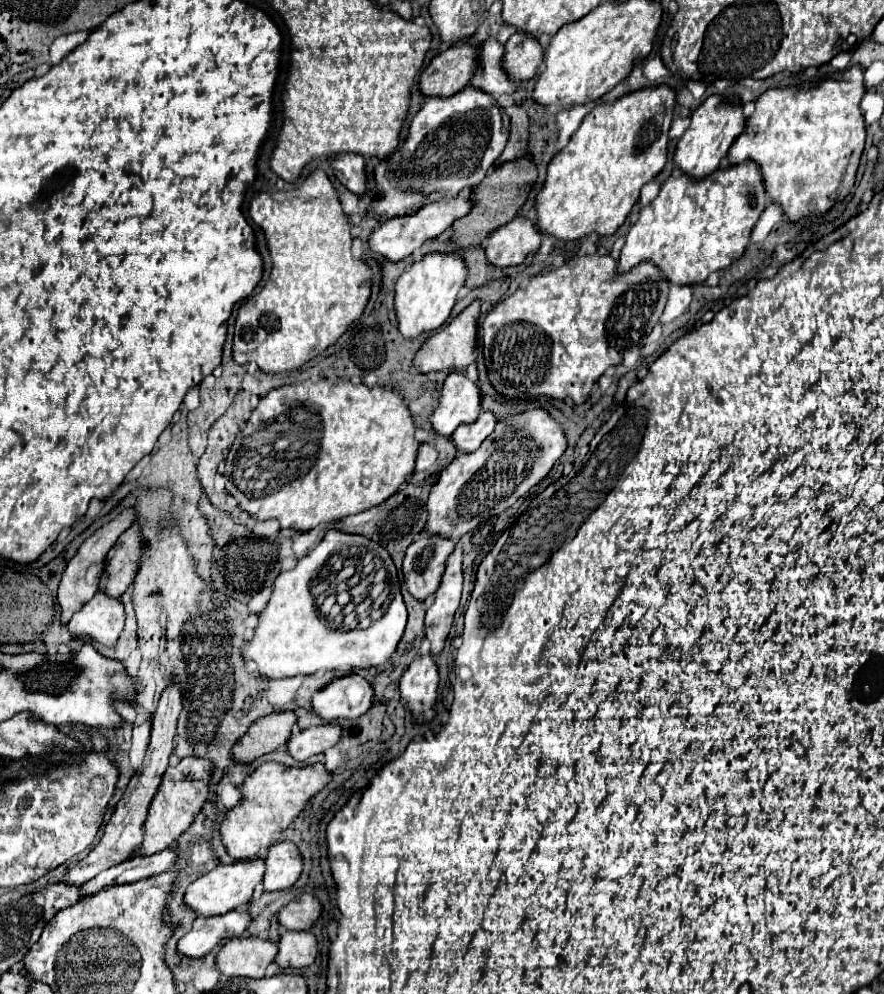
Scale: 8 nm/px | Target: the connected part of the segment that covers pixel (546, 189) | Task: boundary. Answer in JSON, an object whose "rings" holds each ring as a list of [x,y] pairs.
{"rings":[[[663,83],[631,91],[613,103],[595,105],[565,149],[549,163],[545,185],[535,201],[539,229],[563,241],[575,241],[591,231],[615,233],[639,201],[641,187],[667,161],[675,101],[677,91]]]}

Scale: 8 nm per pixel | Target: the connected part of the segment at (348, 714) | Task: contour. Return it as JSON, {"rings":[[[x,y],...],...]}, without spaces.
{"rings":[[[347,675],[331,681],[313,695],[313,711],[325,719],[357,719],[375,703],[375,689],[361,675]]]}

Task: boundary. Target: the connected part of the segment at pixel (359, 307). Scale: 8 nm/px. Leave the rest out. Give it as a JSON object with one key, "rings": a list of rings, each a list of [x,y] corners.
{"rings":[[[315,169],[299,191],[257,193],[249,203],[249,215],[265,231],[273,257],[273,271],[265,287],[253,295],[253,303],[247,299],[239,307],[233,359],[239,365],[255,361],[265,373],[295,371],[333,345],[347,331],[347,327],[363,315],[371,295],[373,273],[365,259],[355,259],[351,253],[351,223],[347,221],[335,185],[323,169]]]}

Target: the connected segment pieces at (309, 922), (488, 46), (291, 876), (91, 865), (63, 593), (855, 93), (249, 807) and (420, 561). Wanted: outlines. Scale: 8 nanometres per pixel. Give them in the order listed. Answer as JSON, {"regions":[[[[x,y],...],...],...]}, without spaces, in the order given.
{"regions":[[[[303,893],[301,897],[285,905],[279,911],[277,919],[289,931],[309,931],[321,917],[321,911],[323,911],[323,905],[319,903],[319,899],[315,895]]],[[[489,37],[481,45],[481,63],[471,79],[471,85],[493,97],[513,95],[519,89],[519,83],[511,81],[503,71],[503,45],[495,37]]],[[[283,841],[275,843],[265,859],[265,879],[263,885],[267,891],[285,891],[303,873],[303,855],[295,843]]],[[[173,679],[163,689],[161,699],[159,699],[159,707],[153,715],[153,729],[151,729],[151,739],[149,739],[149,745],[145,751],[143,765],[139,767],[139,771],[135,771],[135,775],[131,777],[123,797],[121,797],[121,801],[115,805],[113,815],[107,821],[97,847],[85,859],[81,859],[73,869],[69,869],[63,875],[63,879],[67,883],[83,885],[85,881],[89,881],[95,875],[99,875],[101,871],[105,871],[107,867],[119,865],[119,863],[135,857],[135,851],[139,851],[139,843],[143,843],[143,819],[147,819],[147,807],[151,805],[151,797],[155,797],[155,791],[159,789],[159,783],[163,779],[163,771],[167,769],[167,763],[169,763],[169,755],[173,753],[173,735],[175,735],[177,717],[179,717],[181,709],[183,709],[181,683]]],[[[127,507],[123,509],[113,521],[105,523],[101,529],[97,529],[89,539],[85,539],[85,543],[79,547],[79,551],[75,553],[75,557],[67,563],[67,569],[63,573],[63,579],[59,583],[59,593],[57,593],[57,599],[59,599],[59,605],[61,605],[61,617],[63,621],[67,623],[71,619],[71,615],[91,599],[91,595],[95,595],[97,587],[99,587],[99,579],[101,579],[101,573],[105,569],[105,557],[109,553],[109,549],[115,545],[115,541],[119,539],[119,535],[131,527],[131,523],[135,521],[137,517],[137,509],[135,507]]],[[[863,67],[845,69],[839,79],[823,79],[815,87],[807,89],[803,85],[787,85],[783,89],[767,89],[757,101],[755,111],[747,119],[747,129],[737,137],[729,149],[727,163],[743,163],[753,159],[761,165],[763,181],[767,193],[773,201],[781,203],[785,215],[791,221],[807,217],[811,213],[827,211],[837,199],[843,199],[853,187],[859,159],[865,147],[865,119],[861,113],[861,99],[865,95]]],[[[263,763],[257,767],[243,783],[243,801],[227,811],[221,823],[223,843],[233,859],[251,859],[257,857],[261,849],[271,847],[273,835],[285,831],[299,813],[307,807],[307,803],[333,779],[333,775],[321,763],[305,765],[305,767],[287,767],[281,763]]],[[[423,535],[407,547],[403,577],[413,597],[427,599],[437,591],[453,549],[455,543],[441,535]]]]}

